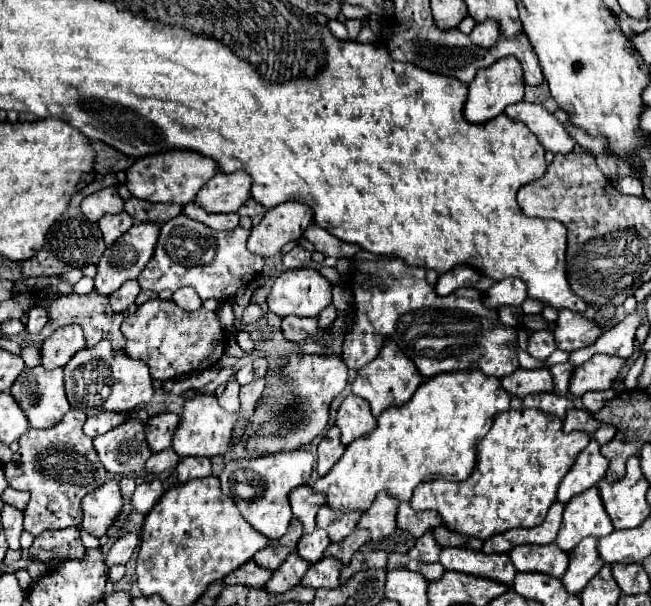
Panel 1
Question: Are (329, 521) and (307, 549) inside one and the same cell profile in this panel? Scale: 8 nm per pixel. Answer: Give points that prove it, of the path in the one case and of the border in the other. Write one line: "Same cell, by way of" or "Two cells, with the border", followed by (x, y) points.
Two cells, with the border (317, 528), (323, 529), (323, 532), (327, 533), (327, 536), (330, 538), (331, 542)

